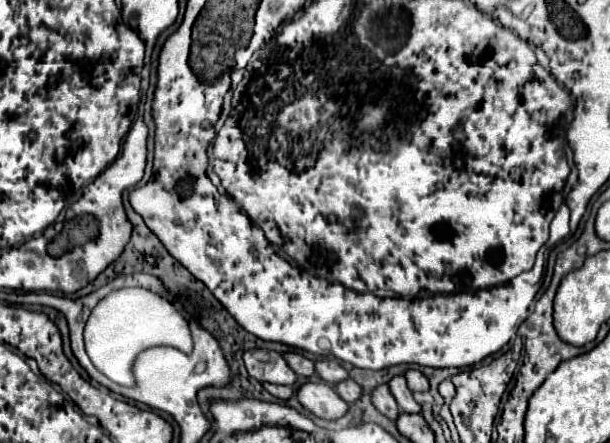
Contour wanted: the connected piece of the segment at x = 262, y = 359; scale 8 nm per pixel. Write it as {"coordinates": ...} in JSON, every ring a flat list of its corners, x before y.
{"coordinates":[[265,348,245,350,243,362,249,376,253,376,259,382,273,382,273,384,285,384,285,386,291,386,297,382,295,372,287,366,287,362,279,352,265,350]]}

